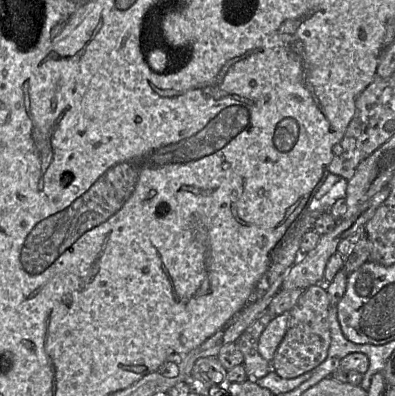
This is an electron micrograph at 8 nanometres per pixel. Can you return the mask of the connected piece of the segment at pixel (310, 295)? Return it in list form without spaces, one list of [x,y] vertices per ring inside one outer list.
[[[311,285],[304,289],[295,306],[289,311],[287,331],[271,361],[272,370],[280,377],[296,378],[312,371],[326,359],[331,341],[329,306],[327,290],[319,285]]]

